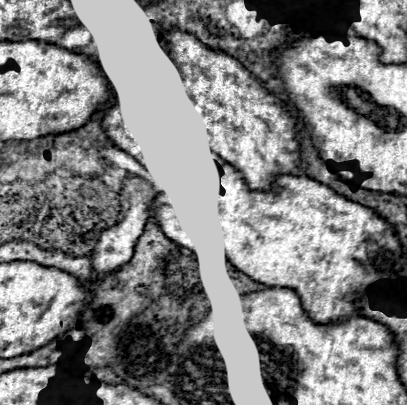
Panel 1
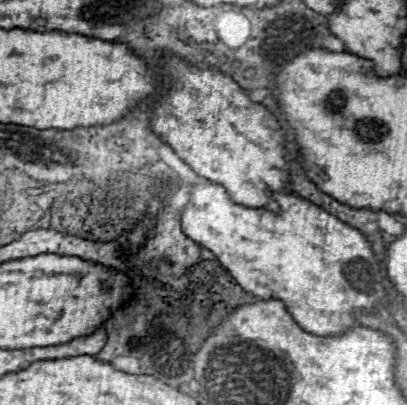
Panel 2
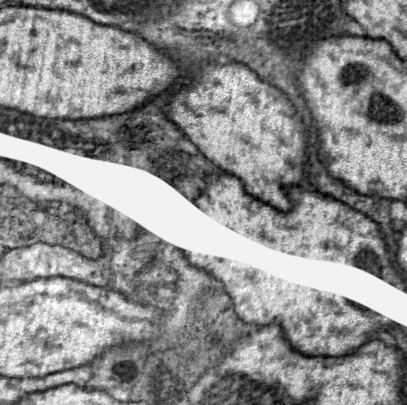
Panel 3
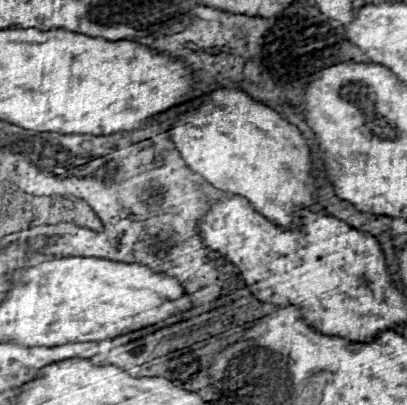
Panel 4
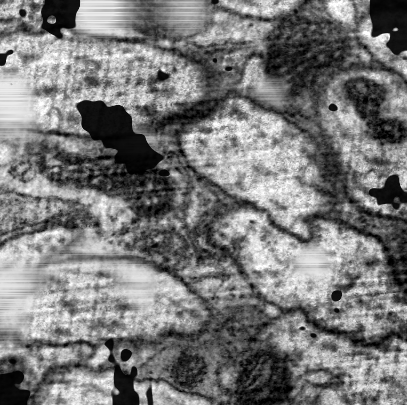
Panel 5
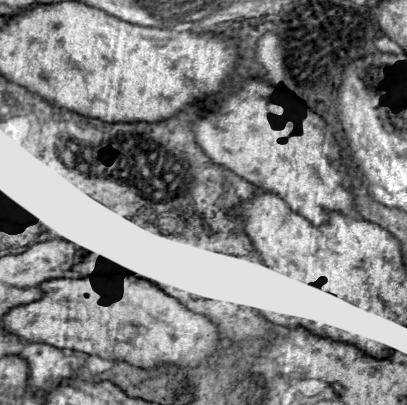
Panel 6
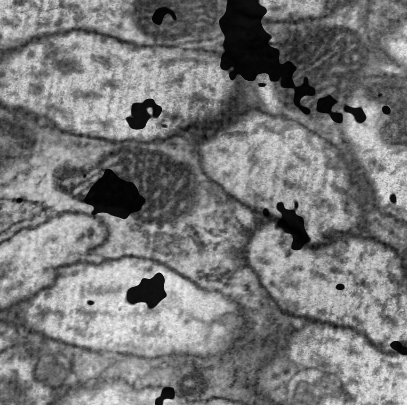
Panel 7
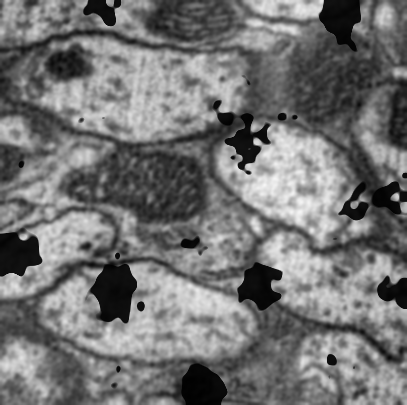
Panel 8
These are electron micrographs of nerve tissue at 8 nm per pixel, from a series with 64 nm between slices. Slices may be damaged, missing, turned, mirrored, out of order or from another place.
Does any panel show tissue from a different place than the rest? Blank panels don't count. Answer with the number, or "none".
none

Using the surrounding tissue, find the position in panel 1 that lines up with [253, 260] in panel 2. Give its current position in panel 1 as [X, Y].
[269, 254]

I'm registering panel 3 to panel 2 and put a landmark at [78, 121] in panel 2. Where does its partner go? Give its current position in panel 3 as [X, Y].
[84, 107]

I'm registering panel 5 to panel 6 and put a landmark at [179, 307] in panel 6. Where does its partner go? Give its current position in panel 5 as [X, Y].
[188, 288]

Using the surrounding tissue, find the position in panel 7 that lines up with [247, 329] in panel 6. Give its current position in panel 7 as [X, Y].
[254, 313]

